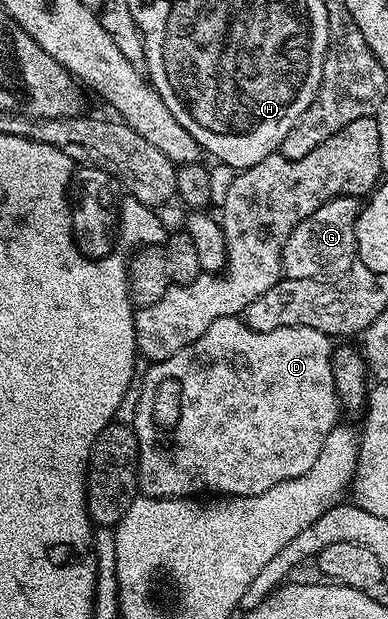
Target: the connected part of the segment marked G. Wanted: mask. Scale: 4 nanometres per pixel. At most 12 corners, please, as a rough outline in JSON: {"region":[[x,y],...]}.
{"region":[[361,200],[322,204],[290,233],[289,279],[332,281],[357,262]]}

